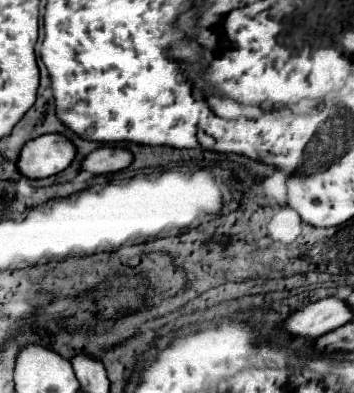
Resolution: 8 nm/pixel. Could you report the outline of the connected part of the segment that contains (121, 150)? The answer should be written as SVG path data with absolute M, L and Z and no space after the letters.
M99 147L87 155L87 159L81 163L81 169L91 175L113 173L127 169L133 159L135 155L127 147Z

